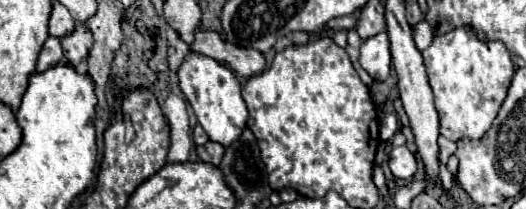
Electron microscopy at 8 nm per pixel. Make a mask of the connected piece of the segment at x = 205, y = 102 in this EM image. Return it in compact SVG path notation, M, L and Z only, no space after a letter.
M188 53L178 69L178 81L184 97L192 105L198 123L204 127L208 137L224 147L228 147L232 141L236 141L246 127L248 121L248 109L242 99L242 87L238 77L230 67L224 63L200 55L200 53Z

